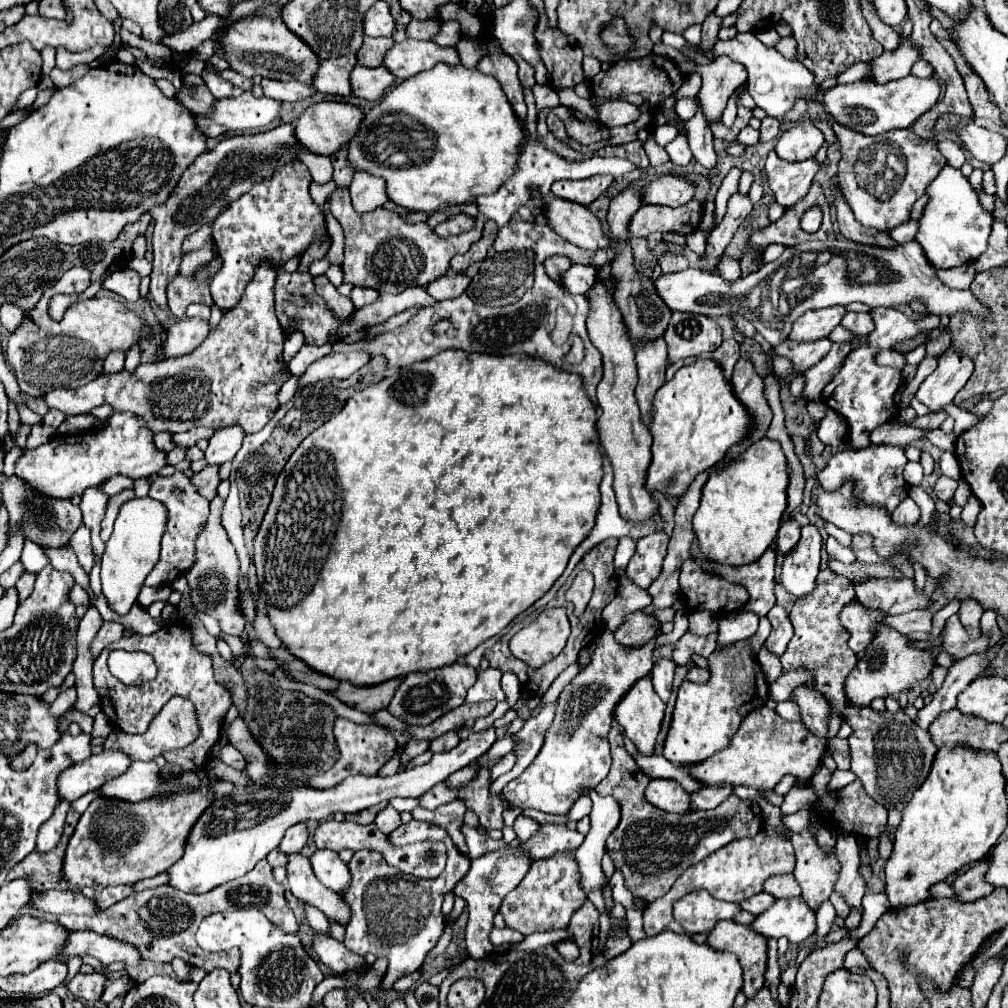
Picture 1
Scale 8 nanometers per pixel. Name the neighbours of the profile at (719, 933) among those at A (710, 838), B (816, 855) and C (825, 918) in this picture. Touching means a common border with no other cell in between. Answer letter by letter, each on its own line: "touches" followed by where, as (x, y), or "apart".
A: apart
B: apart
C: apart

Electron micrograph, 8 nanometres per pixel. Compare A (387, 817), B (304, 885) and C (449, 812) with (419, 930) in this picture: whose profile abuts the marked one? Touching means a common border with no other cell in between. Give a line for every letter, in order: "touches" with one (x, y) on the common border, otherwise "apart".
A: touches (394, 829)
B: touches (347, 906)
C: touches (444, 831)

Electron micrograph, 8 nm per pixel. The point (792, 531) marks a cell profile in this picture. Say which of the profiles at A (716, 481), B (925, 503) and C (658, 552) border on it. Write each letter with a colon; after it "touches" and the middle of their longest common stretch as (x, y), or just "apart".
A: touches (777, 532)
B: apart
C: apart

